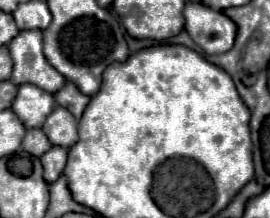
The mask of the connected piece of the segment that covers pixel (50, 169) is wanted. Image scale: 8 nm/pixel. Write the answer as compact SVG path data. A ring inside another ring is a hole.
M52 146L42 158L42 166L44 166L44 180L50 184L54 180L58 180L58 176L62 174L64 166L66 166L66 150L62 146Z

